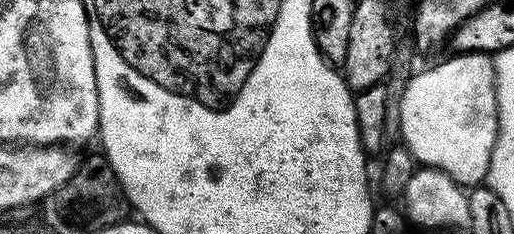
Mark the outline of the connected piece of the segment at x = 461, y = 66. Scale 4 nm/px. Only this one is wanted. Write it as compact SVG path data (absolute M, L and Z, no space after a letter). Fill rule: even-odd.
M460 53L450 55L447 61L442 61L439 65L434 65L431 69L426 69L423 73L418 73L406 85L406 90L402 93L402 98L398 101L398 129L402 132L401 144L405 146L406 151L410 153L413 160L419 166L428 169L438 169L441 173L446 173L463 187L478 187L486 181L486 171L490 166L490 156L494 150L494 140L498 134L498 100L494 95L494 68L492 61L484 53Z

